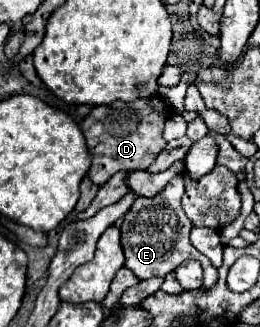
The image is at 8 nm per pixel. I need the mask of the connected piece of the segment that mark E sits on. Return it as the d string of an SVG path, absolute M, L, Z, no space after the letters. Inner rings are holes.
M177 174L157 196L145 198L139 196L129 212L123 216L121 224L121 246L125 252L125 266L139 278L147 280L153 276L165 276L181 264L181 260L193 258L199 260L203 266L204 279L201 288L209 288L217 280L217 268L205 260L205 256L189 242L191 220L185 216L181 208L181 196L185 192L183 176Z

